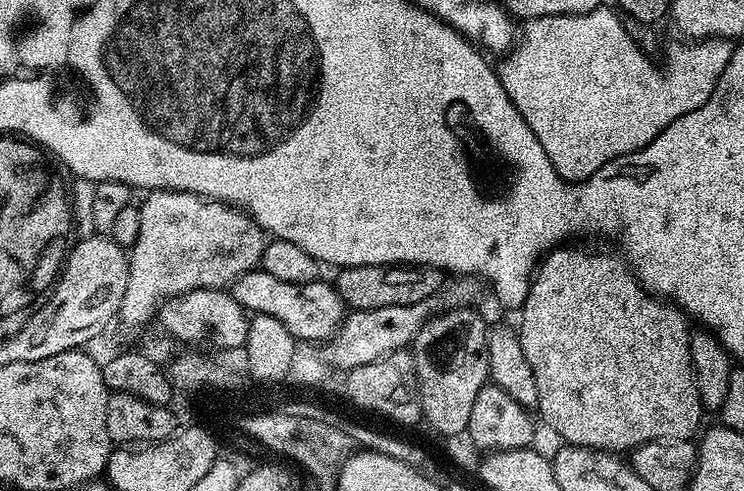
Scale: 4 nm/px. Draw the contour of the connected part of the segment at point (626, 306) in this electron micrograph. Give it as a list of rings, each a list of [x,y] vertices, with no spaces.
[[[557,246],[543,257],[542,263],[535,269],[528,285],[528,296],[524,300],[524,307],[518,312],[520,316],[518,331],[522,350],[526,350],[526,362],[530,362],[530,370],[534,370],[534,382],[538,382],[536,408],[538,416],[540,412],[539,419],[541,421],[544,419],[561,436],[564,444],[577,444],[583,448],[596,448],[600,452],[613,454],[628,454],[632,449],[655,440],[692,440],[701,431],[702,405],[696,385],[696,373],[692,370],[690,358],[692,332],[690,327],[688,328],[689,317],[685,316],[675,304],[657,298],[645,290],[636,279],[636,273],[615,251],[614,253],[587,252],[584,248],[568,247],[572,246]]]

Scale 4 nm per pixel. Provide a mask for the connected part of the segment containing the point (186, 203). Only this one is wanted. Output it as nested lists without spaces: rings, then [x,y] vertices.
[[[149,191],[145,196],[144,204],[139,205],[142,226],[138,242],[128,256],[128,289],[119,323],[128,328],[153,323],[161,302],[190,290],[227,289],[242,274],[260,268],[266,233],[248,213],[193,192]]]

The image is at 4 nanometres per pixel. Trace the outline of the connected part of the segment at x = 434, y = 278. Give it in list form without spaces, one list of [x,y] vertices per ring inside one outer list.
[[[367,264],[339,269],[335,273],[334,287],[349,309],[378,310],[378,306],[406,306],[423,300],[439,297],[445,287],[446,274],[441,268],[429,264],[419,266],[389,266],[387,264]]]

